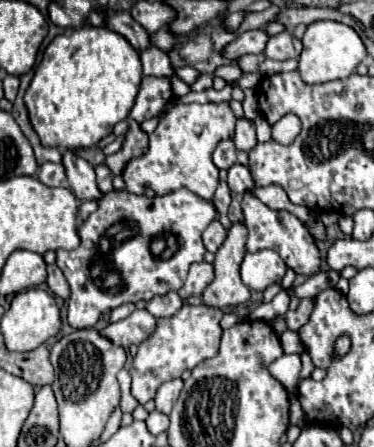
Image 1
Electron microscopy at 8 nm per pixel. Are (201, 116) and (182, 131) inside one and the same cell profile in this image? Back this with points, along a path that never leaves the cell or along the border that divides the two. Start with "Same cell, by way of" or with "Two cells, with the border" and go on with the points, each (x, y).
Same cell, by way of (188, 123)

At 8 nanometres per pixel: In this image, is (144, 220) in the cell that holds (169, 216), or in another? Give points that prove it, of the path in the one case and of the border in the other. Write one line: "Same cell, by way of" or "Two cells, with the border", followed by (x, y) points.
Same cell, by way of (156, 226)

